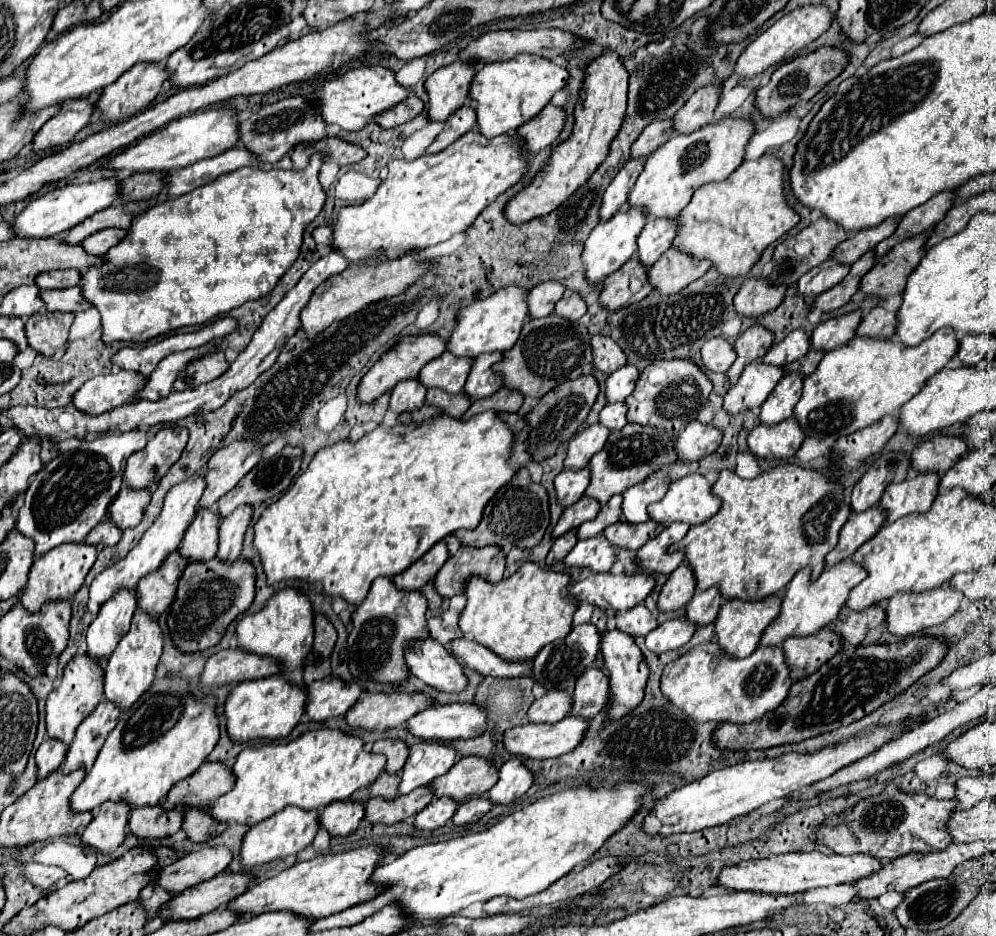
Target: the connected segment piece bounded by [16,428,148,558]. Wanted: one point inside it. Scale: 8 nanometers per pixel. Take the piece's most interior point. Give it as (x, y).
(66, 499)

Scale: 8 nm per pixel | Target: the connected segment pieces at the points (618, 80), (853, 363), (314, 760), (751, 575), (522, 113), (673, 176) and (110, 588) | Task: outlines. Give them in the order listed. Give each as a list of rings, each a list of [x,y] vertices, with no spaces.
[[[606,50],[598,54],[584,70],[584,84],[580,90],[580,98],[574,108],[574,130],[572,136],[560,142],[552,154],[550,162],[532,178],[528,186],[524,186],[506,206],[504,214],[512,224],[524,224],[536,216],[546,216],[554,208],[558,208],[564,200],[572,196],[572,192],[582,186],[594,170],[608,156],[608,148],[612,138],[618,134],[626,112],[626,90],[628,90],[628,72],[620,62],[620,56],[614,50]]]
[[[938,330],[934,338],[928,338],[922,342],[922,346],[904,346],[902,342],[894,342],[888,338],[870,338],[870,336],[854,336],[850,342],[846,342],[840,348],[830,350],[822,362],[818,364],[816,372],[804,378],[804,390],[802,398],[794,408],[794,418],[800,422],[806,436],[816,438],[828,438],[828,436],[846,436],[860,428],[866,428],[880,418],[898,412],[912,396],[918,394],[918,390],[926,384],[928,378],[932,378],[936,372],[940,372],[958,352],[958,338],[954,330]]]
[[[310,730],[300,738],[280,744],[268,742],[246,748],[238,754],[232,772],[236,784],[230,792],[212,802],[210,812],[220,822],[256,824],[286,806],[322,810],[334,800],[348,800],[358,788],[370,786],[386,766],[386,756],[366,752],[364,740],[340,730]]]
[[[796,464],[776,466],[762,472],[754,480],[742,480],[732,470],[722,470],[720,478],[712,486],[712,492],[722,498],[722,508],[718,514],[698,526],[692,526],[688,534],[672,548],[686,550],[686,560],[694,570],[698,590],[718,586],[724,596],[748,602],[782,592],[794,574],[804,566],[812,568],[812,580],[818,578],[824,572],[826,554],[836,546],[840,528],[852,514],[850,504],[846,502],[844,486],[838,480]]]
[[[516,54],[506,62],[490,62],[478,66],[472,82],[468,98],[474,102],[476,110],[476,128],[486,138],[496,138],[510,130],[522,126],[534,118],[554,96],[554,92],[562,90],[568,82],[566,68],[530,54]]]
[[[724,118],[714,124],[706,124],[690,134],[676,134],[662,144],[652,156],[648,156],[644,172],[638,176],[628,204],[644,208],[646,214],[658,218],[672,218],[680,214],[690,202],[694,190],[708,182],[720,182],[728,178],[742,162],[746,154],[746,142],[754,134],[752,118]]]
[[[198,472],[194,478],[184,480],[184,482],[176,484],[176,486],[172,486],[172,488],[168,490],[168,494],[166,494],[166,498],[164,498],[164,506],[162,506],[160,516],[158,516],[158,518],[154,520],[154,524],[144,532],[142,540],[128,552],[128,556],[126,556],[124,560],[116,562],[114,566],[106,568],[102,574],[98,574],[98,576],[94,578],[94,582],[92,582],[92,586],[90,586],[90,600],[88,600],[88,610],[90,610],[94,616],[98,614],[100,606],[102,606],[114,592],[118,592],[120,588],[130,588],[130,586],[136,588],[136,584],[138,584],[138,580],[140,580],[142,576],[158,570],[160,564],[164,562],[164,558],[166,558],[170,552],[178,550],[180,540],[182,540],[188,524],[192,522],[194,514],[196,514],[196,506],[198,506],[200,498],[202,498],[204,490],[206,490],[204,472]]]

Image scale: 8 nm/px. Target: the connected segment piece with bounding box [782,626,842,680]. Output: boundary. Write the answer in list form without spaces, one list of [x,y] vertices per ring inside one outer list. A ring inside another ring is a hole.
[[[830,626],[818,630],[818,634],[806,638],[788,638],[782,642],[786,652],[786,662],[796,680],[816,672],[824,662],[828,662],[836,652],[842,650],[842,642],[830,634]]]

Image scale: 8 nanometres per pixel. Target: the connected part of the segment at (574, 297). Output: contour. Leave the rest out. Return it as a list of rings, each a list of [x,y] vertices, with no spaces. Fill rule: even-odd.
[[[568,292],[558,304],[554,314],[566,318],[566,320],[580,320],[586,314],[586,302],[578,292]]]

